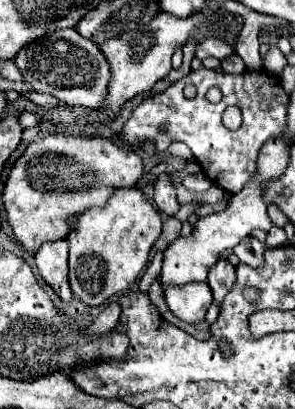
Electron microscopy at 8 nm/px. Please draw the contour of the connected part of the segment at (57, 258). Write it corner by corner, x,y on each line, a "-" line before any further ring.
65,240
53,244
47,242
35,254
35,264
39,268
39,274
59,294
63,302
69,302
73,298
67,280
67,248
69,246

